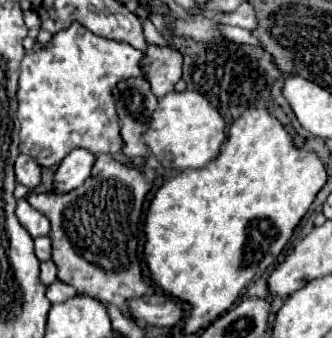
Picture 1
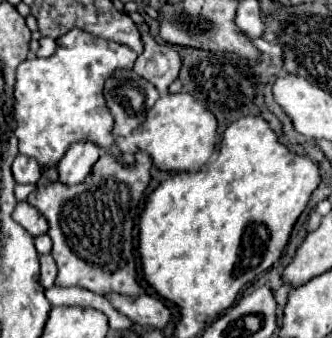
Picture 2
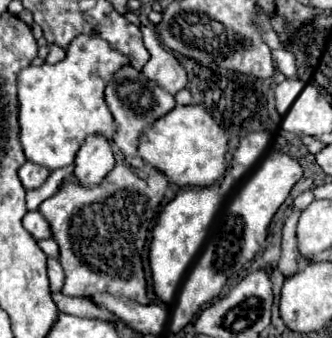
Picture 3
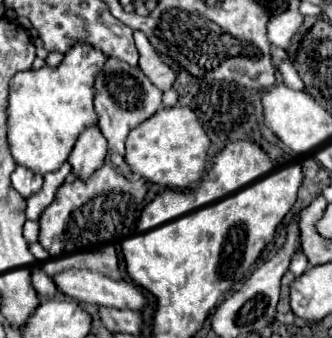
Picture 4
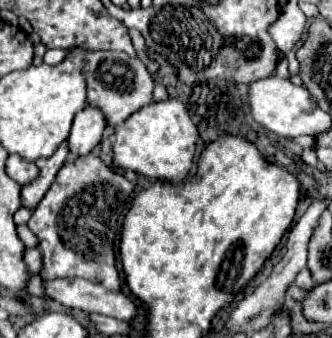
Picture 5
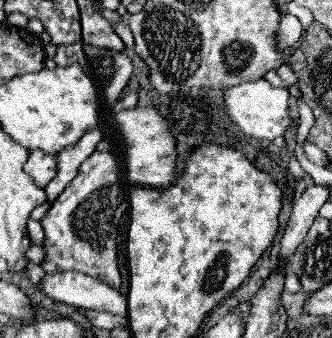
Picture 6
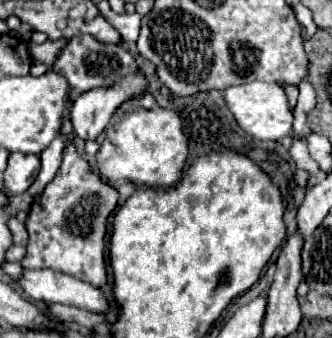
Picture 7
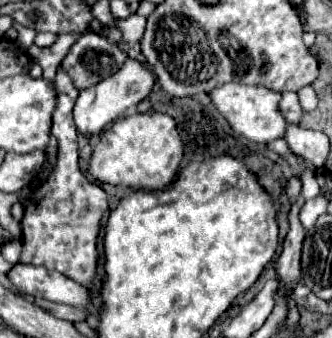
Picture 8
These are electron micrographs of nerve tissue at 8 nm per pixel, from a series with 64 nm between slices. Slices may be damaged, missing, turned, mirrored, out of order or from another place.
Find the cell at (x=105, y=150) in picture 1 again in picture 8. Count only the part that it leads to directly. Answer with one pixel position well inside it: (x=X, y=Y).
(x=15, y=114)

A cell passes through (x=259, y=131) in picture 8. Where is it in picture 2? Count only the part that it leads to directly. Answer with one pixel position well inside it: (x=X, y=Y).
(x=313, y=112)

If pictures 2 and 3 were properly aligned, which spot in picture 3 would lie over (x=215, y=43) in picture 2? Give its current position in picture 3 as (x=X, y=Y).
(x=224, y=49)

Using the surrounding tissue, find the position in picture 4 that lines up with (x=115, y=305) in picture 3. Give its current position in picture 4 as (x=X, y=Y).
(x=95, y=283)

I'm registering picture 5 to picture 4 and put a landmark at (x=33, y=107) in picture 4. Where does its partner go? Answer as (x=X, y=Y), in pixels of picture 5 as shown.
(x=30, y=100)

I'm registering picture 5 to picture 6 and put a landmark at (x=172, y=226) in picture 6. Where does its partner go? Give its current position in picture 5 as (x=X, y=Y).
(x=178, y=225)

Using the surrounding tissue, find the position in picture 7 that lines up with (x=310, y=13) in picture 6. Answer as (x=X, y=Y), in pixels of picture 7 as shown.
(x=314, y=12)

